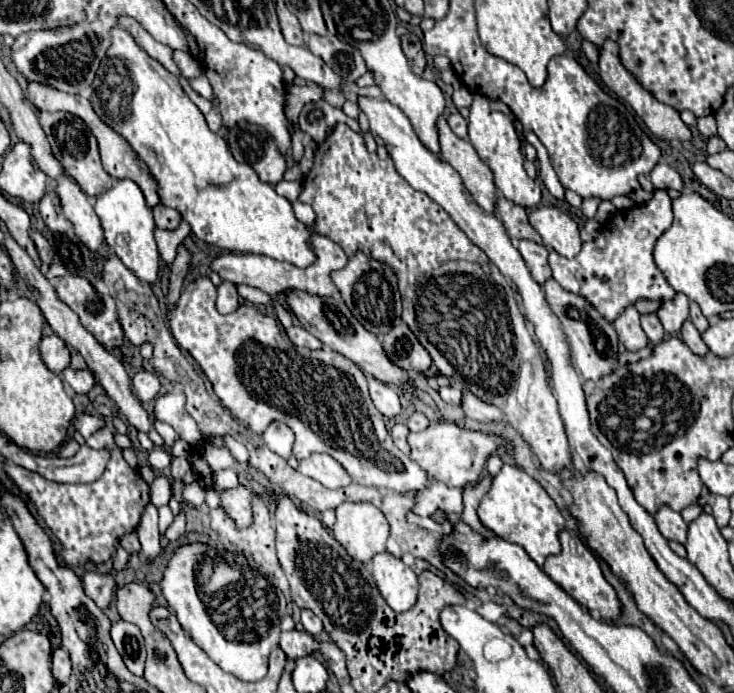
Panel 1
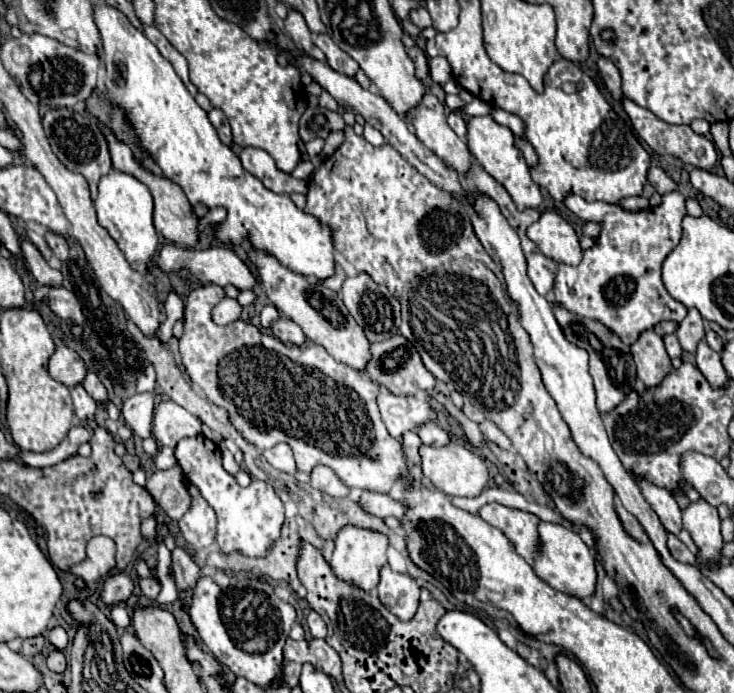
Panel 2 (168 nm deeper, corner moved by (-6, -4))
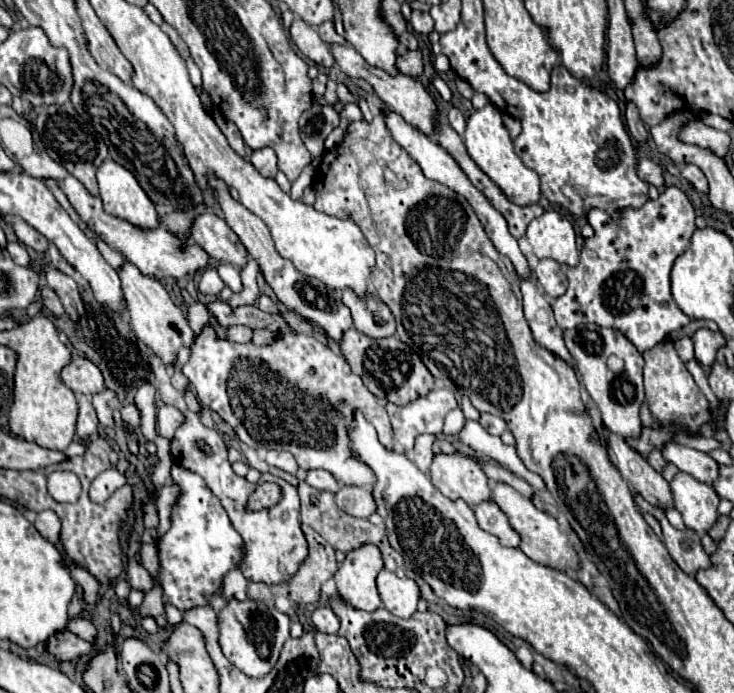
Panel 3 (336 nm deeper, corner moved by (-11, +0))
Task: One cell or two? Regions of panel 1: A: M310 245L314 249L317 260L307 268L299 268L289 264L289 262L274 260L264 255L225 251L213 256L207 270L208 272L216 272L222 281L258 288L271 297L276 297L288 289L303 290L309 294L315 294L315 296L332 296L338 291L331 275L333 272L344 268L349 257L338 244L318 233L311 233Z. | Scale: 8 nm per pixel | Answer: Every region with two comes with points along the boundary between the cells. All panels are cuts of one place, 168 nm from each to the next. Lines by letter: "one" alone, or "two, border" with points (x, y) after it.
A: one

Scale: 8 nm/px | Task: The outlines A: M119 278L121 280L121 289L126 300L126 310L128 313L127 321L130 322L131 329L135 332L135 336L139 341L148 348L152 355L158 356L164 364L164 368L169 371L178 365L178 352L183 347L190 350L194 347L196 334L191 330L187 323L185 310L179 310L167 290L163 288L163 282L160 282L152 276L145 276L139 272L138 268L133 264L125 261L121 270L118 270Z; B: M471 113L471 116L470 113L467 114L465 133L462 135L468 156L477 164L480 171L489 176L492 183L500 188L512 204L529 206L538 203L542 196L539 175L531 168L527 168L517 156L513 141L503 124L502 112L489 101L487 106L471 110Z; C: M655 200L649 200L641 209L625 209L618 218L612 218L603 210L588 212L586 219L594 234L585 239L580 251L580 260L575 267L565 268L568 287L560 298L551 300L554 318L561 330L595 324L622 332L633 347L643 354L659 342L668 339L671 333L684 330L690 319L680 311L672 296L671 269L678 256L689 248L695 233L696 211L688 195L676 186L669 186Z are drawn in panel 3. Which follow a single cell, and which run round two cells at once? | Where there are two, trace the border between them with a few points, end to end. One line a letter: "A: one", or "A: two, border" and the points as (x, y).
A: one
B: one
C: one

